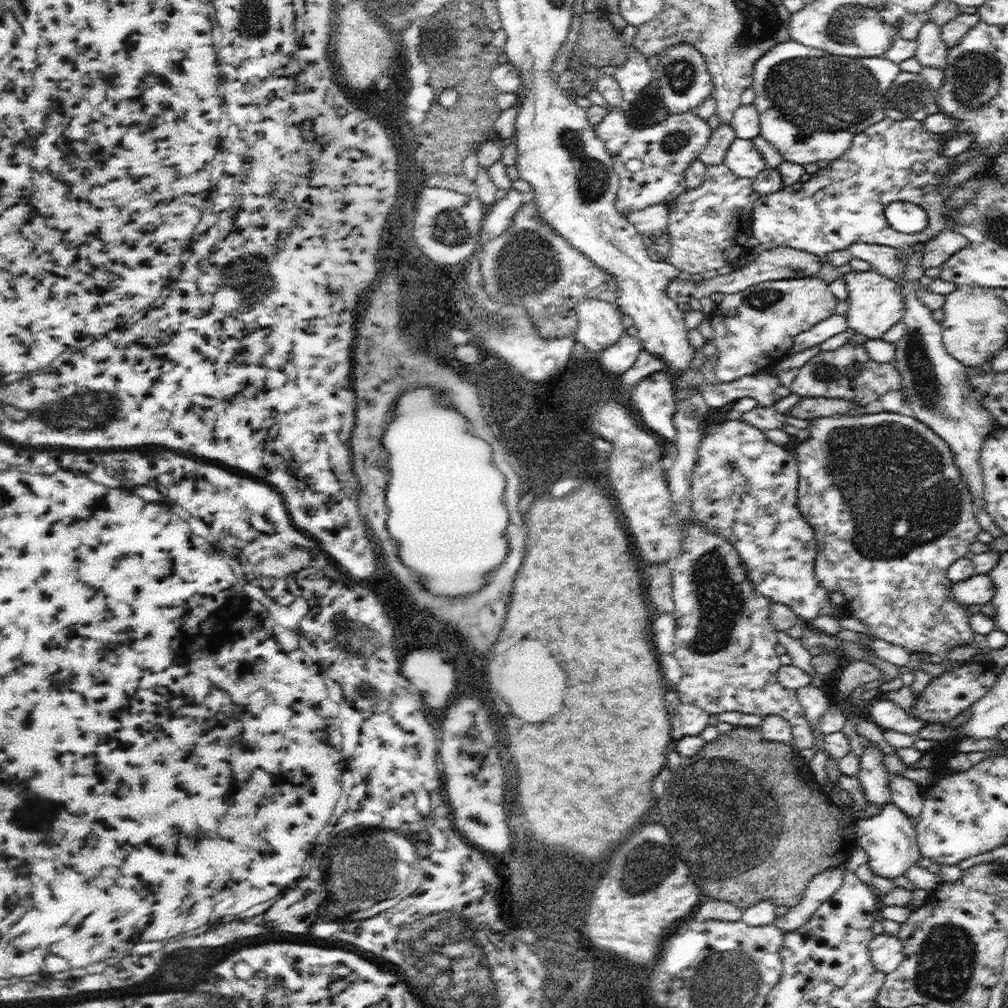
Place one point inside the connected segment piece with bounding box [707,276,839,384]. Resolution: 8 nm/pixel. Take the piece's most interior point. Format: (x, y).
(747, 326)

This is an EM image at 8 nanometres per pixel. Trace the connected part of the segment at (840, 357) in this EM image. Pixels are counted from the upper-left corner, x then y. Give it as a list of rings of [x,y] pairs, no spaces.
[[[843,344],[837,350],[831,352],[819,352],[811,360],[807,360],[799,372],[795,374],[795,380],[791,382],[789,390],[791,394],[805,398],[845,398],[859,402],[867,406],[869,402],[875,402],[877,398],[863,398],[867,392],[873,392],[875,396],[885,394],[887,390],[897,390],[901,384],[899,372],[891,364],[879,364],[869,358],[863,344]]]

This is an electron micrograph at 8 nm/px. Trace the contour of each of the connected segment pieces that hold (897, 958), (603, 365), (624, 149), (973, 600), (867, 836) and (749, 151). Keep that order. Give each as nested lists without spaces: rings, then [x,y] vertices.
[[[875,936],[869,944],[869,954],[875,970],[883,974],[897,970],[897,966],[903,962],[903,946],[897,936]]]
[[[623,332],[623,336],[615,344],[607,346],[601,352],[599,368],[609,376],[619,378],[621,374],[625,374],[635,364],[641,350],[643,350],[641,340],[629,336],[627,332]]]
[[[623,108],[609,110],[607,116],[595,126],[595,134],[603,140],[605,150],[613,160],[613,170],[619,176],[619,190],[615,198],[617,212],[621,214],[629,210],[641,210],[659,202],[669,204],[687,190],[683,182],[685,168],[699,158],[713,130],[709,130],[707,122],[695,110],[669,114],[667,120],[653,128],[635,130],[627,126],[621,110]]]
[[[975,574],[975,576],[969,576],[969,578],[961,580],[959,584],[953,584],[953,588],[951,588],[951,600],[957,606],[969,608],[971,604],[991,602],[993,592],[995,592],[995,588],[989,582],[989,578],[985,574]]]
[[[885,804],[879,814],[871,818],[863,818],[855,824],[853,836],[857,838],[857,848],[863,848],[867,854],[867,864],[873,870],[873,874],[879,874],[883,878],[895,878],[903,876],[911,866],[915,866],[921,860],[921,852],[917,846],[917,832],[915,832],[915,820],[907,816],[899,806]]]
[[[735,138],[729,148],[727,148],[727,154],[723,158],[723,164],[733,172],[737,174],[739,178],[749,178],[749,180],[755,180],[755,176],[765,170],[765,162],[763,158],[759,156],[759,152],[755,150],[755,144],[753,140],[745,140],[745,138]]]

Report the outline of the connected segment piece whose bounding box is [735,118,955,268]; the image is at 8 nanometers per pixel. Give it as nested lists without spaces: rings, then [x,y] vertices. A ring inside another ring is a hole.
[[[883,118],[877,124],[857,132],[847,148],[847,152],[825,168],[819,168],[809,176],[807,182],[795,182],[791,186],[783,186],[781,190],[759,196],[753,206],[751,216],[751,236],[761,242],[761,246],[747,254],[745,260],[735,264],[747,266],[761,250],[787,246],[793,250],[803,250],[825,258],[835,250],[847,250],[855,242],[865,244],[881,244],[907,250],[909,244],[929,242],[935,238],[945,226],[949,216],[945,214],[945,200],[955,190],[935,192],[935,186],[953,170],[951,158],[943,158],[941,152],[943,142],[937,134],[929,134],[923,128],[921,120],[901,120],[895,122],[891,118]],[[891,202],[913,202],[927,212],[927,226],[915,234],[903,234],[893,230],[883,210]]]

